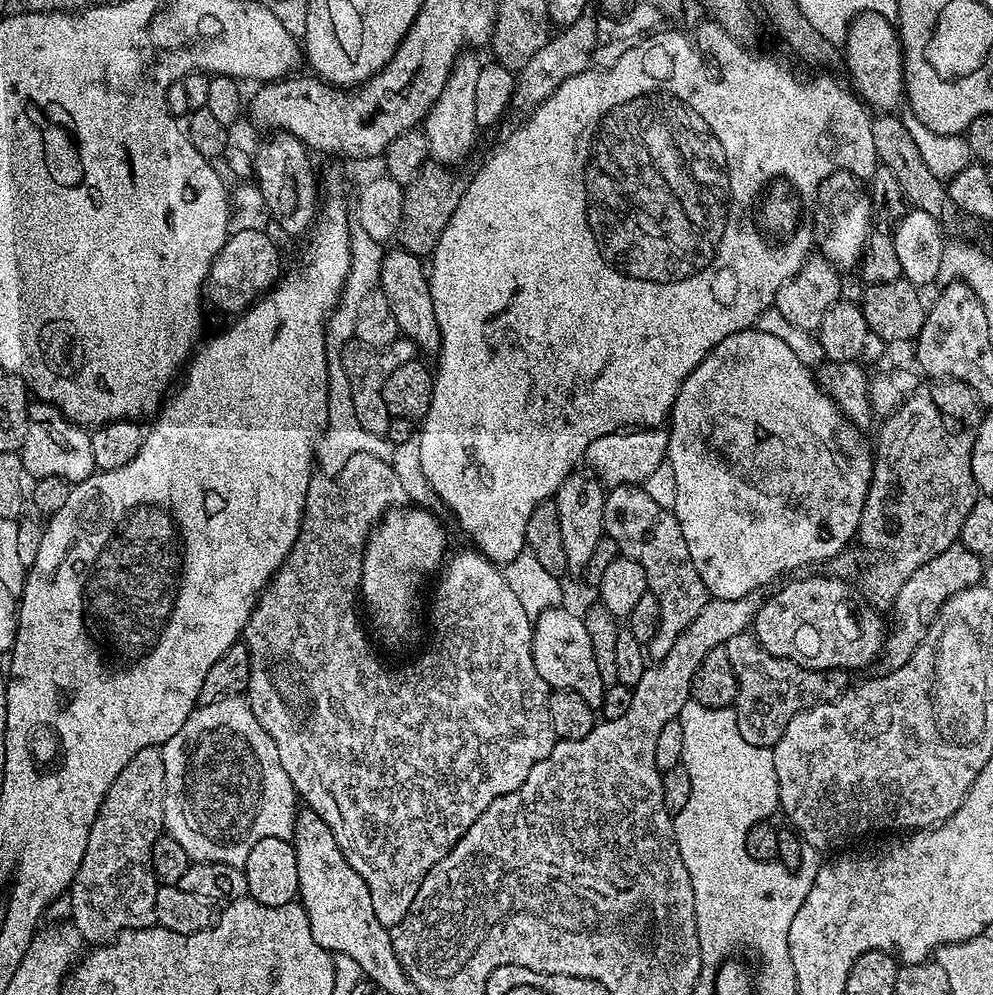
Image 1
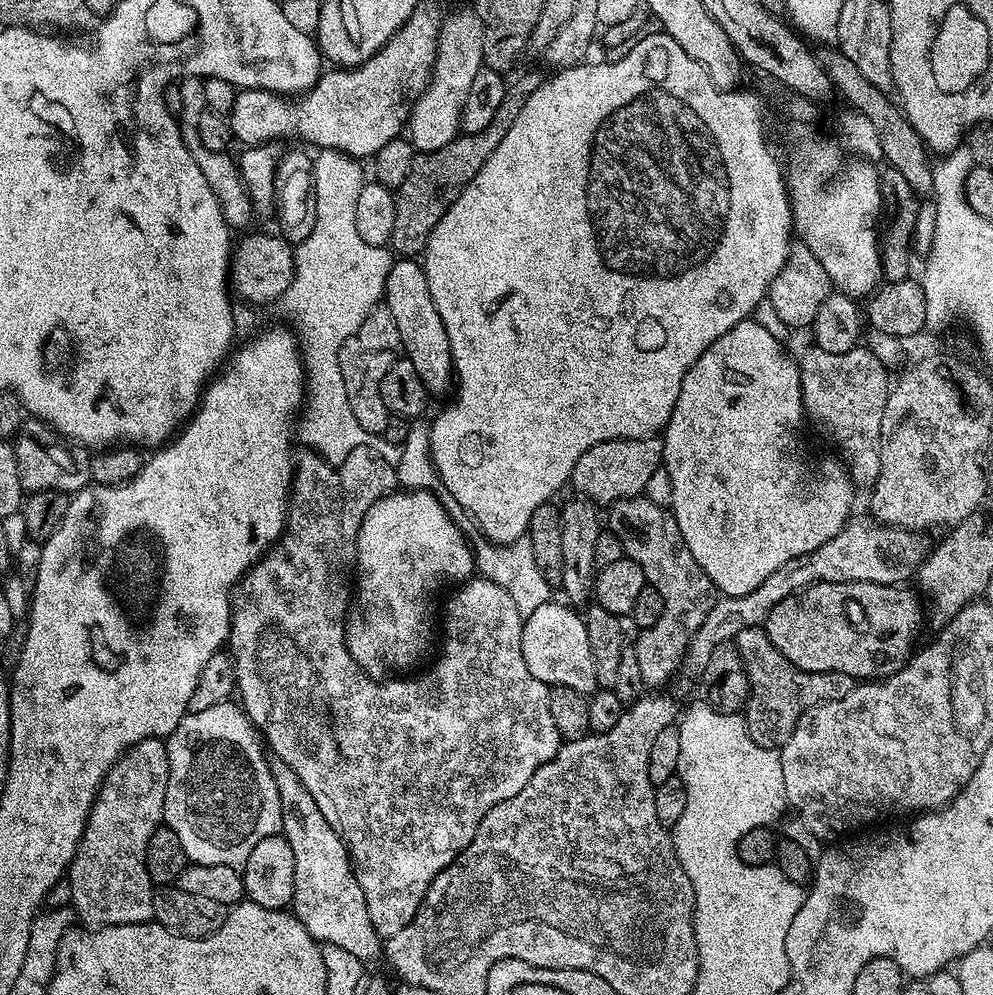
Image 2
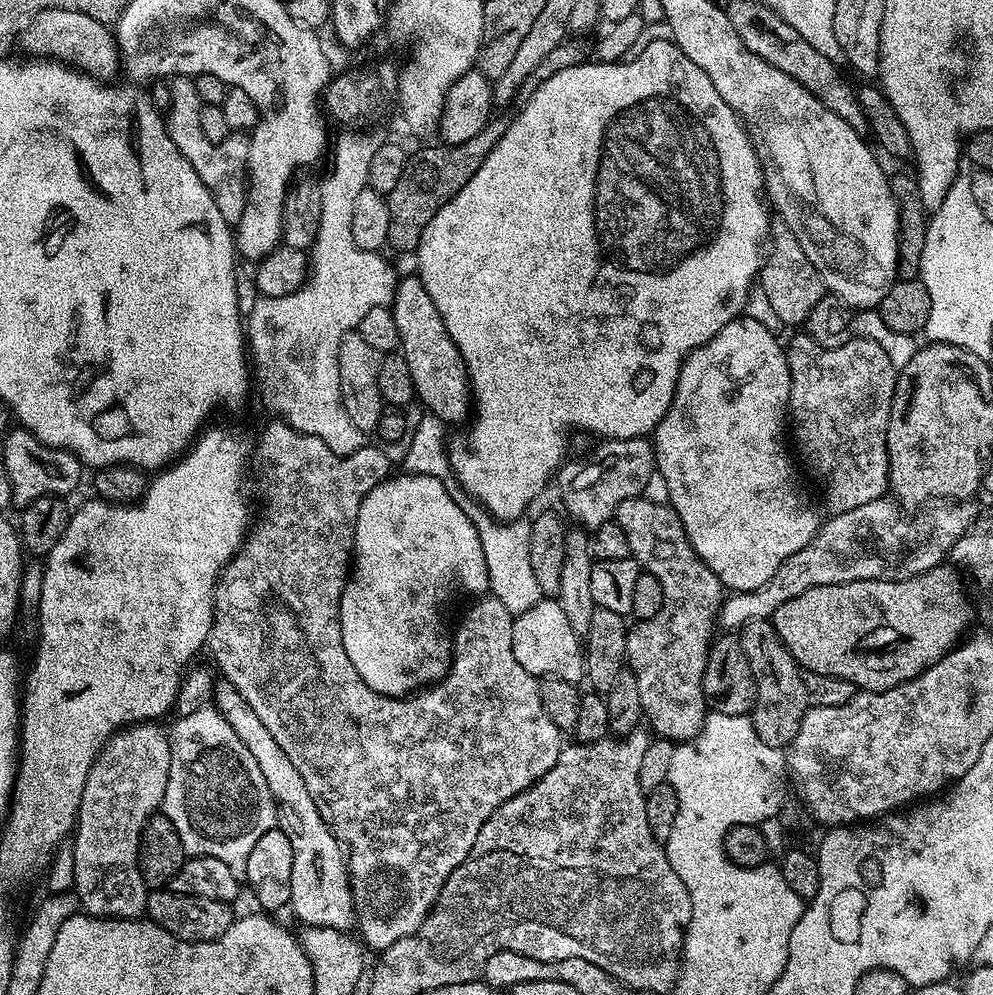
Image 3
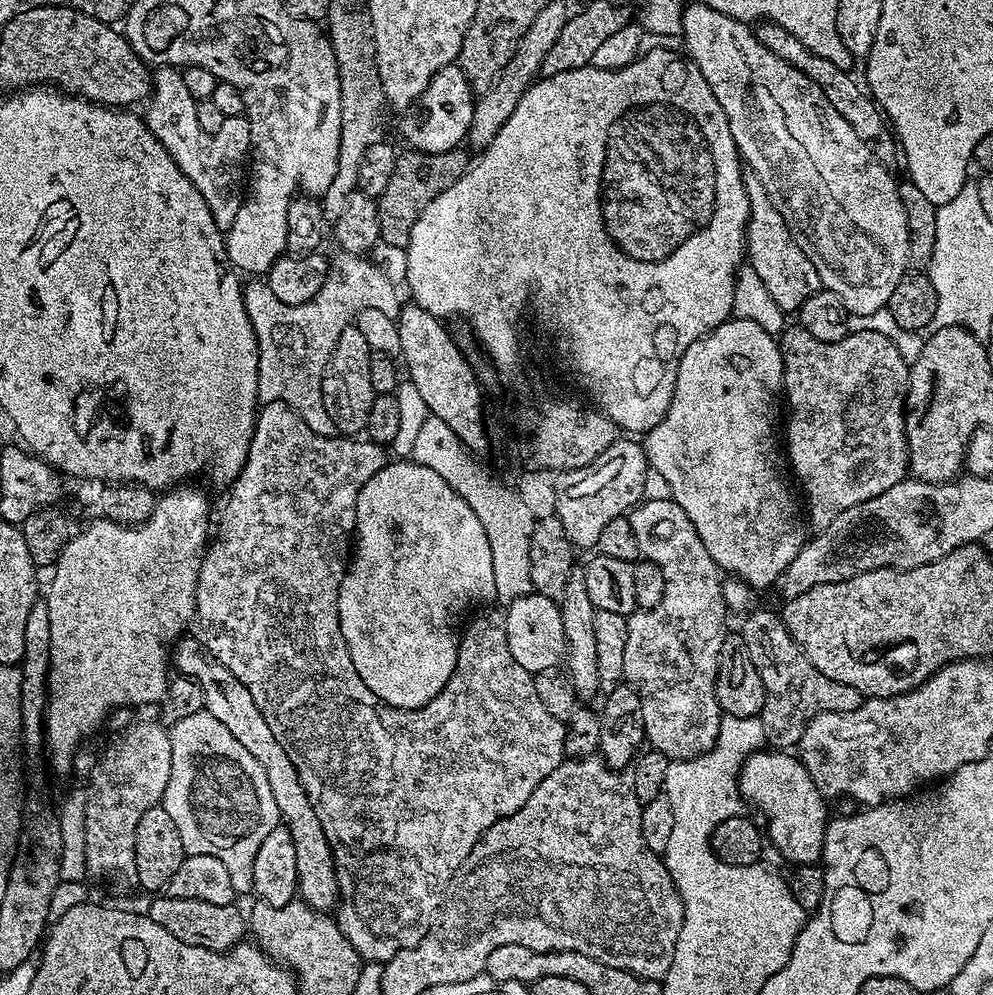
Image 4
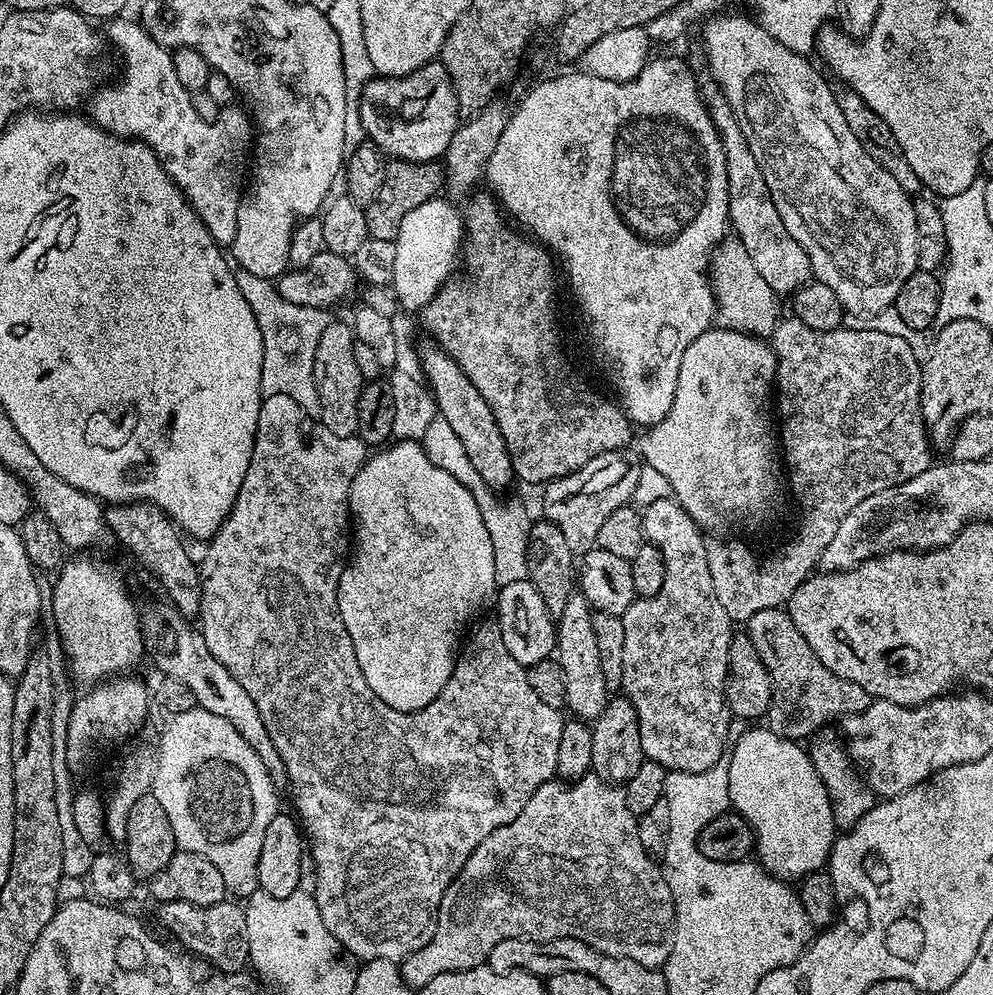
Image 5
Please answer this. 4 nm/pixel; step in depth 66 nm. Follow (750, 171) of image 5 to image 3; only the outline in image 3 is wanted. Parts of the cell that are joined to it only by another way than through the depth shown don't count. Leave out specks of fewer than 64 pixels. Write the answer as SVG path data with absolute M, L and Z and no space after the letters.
M782 222L771 225L770 247L760 269L758 288L766 294L766 299L784 326L803 325L810 310L814 310L814 306L818 306L820 299L826 295L824 279L820 277L818 270L814 270L814 262L806 258L806 250L802 250L798 238L794 238L790 226Z

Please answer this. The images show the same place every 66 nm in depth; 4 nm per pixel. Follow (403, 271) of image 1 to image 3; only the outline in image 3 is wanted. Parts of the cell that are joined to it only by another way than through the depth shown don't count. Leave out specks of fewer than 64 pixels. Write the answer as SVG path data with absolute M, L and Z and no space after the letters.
M401 275L397 279L390 307L394 314L394 326L398 326L400 335L399 351L406 358L406 366L410 366L415 399L421 400L428 407L425 409L443 420L445 425L463 425L469 419L473 403L468 367L464 365L454 338L450 338L450 330L446 330L446 322L442 322L442 314L438 314L438 306L434 306L434 298L426 294L426 286L419 275Z

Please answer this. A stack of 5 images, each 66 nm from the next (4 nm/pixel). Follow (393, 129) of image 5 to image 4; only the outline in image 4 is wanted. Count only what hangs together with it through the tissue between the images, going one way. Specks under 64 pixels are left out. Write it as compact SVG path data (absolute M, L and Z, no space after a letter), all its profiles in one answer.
M459 63L448 64L436 72L436 77L426 86L423 96L418 101L420 117L416 124L408 128L409 149L426 154L442 154L460 148L467 141L468 131L474 118L477 97L472 96L473 85L470 83Z

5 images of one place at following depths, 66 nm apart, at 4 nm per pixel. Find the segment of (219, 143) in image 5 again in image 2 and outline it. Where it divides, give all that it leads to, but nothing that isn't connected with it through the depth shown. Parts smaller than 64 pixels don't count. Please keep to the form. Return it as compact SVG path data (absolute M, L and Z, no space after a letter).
M186 76L179 81L180 93L182 94L182 110L178 117L180 132L184 136L186 146L192 151L194 162L202 174L206 174L206 182L214 190L214 194L220 203L222 218L227 222L229 229L244 228L254 219L254 211L250 194L244 185L243 178L240 176L237 161L229 155L228 152L211 152L206 150L200 144L198 138L198 118L206 111L206 90L204 89L204 80L198 76Z

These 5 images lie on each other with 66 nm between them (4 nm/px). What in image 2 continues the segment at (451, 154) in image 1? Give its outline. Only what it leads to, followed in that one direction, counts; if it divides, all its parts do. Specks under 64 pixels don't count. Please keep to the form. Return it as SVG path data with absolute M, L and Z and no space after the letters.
M456 12L440 25L440 41L436 47L436 67L428 89L416 100L406 125L417 153L442 150L461 135L460 115L478 70L484 63L484 21L481 13Z

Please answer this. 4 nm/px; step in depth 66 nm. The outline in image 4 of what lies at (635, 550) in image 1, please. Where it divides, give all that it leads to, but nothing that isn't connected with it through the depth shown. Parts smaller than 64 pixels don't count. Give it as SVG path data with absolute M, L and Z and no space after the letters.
M671 499L644 500L632 509L628 521L634 530L634 538L638 538L641 557L654 560L662 570L662 578L666 578L666 594L662 594L662 602L658 602L658 606L637 610L628 617L624 678L635 688L642 702L645 741L669 761L689 760L709 752L714 746L722 719L716 697L716 675L726 635L724 616L729 615L724 604L722 573L714 558L710 558L710 550L702 546L702 538L698 538L694 522L686 518L686 510L682 510L678 502Z

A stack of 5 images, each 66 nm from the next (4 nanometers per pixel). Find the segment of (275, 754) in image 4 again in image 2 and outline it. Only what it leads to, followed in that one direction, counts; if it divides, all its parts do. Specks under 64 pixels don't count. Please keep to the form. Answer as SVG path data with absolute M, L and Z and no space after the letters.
M273 759L271 761L272 777L278 786L280 805L282 806L282 835L290 842L290 850L294 850L294 894L290 905L291 911L306 926L313 940L321 945L333 944L340 946L347 953L363 962L381 959L382 940L377 936L370 922L370 914L366 914L366 898L362 898L362 886L358 886L358 878L352 869L352 859L348 857L348 846L344 839L326 822L322 810L318 810L318 802L302 786L298 774L286 766L286 762Z

